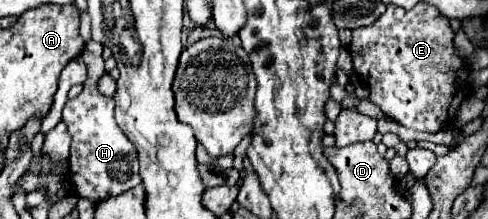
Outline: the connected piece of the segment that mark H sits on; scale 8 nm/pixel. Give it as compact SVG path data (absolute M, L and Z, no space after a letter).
M88 42L82 52L82 60L88 66L88 80L84 82L84 90L76 98L66 102L64 114L62 114L62 120L68 126L68 132L72 136L68 174L78 196L86 196L96 202L102 202L108 196L116 196L138 186L142 180L138 176L136 148L124 136L124 132L116 126L112 98L106 98L96 88L98 78L104 74L102 44Z

